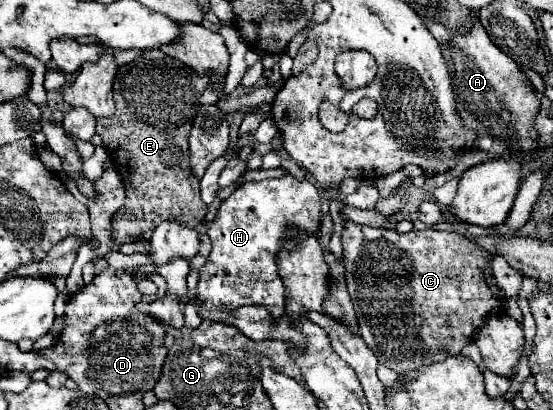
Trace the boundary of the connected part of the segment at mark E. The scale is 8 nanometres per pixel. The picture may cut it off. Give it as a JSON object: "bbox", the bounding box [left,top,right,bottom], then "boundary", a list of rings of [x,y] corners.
{"bbox":[97,49,209,245],"boundary":[[[159,49],[145,51],[131,63],[117,67],[113,81],[113,99],[117,111],[107,119],[97,119],[97,135],[103,139],[103,147],[109,151],[113,167],[119,171],[125,185],[125,205],[111,217],[113,239],[119,245],[133,243],[137,237],[153,231],[157,223],[163,223],[165,219],[177,219],[179,223],[197,227],[207,215],[207,205],[199,197],[199,179],[191,173],[187,153],[187,137],[201,107],[199,97],[207,83],[209,77],[199,77],[193,69],[185,67],[181,61],[165,55]]]}

